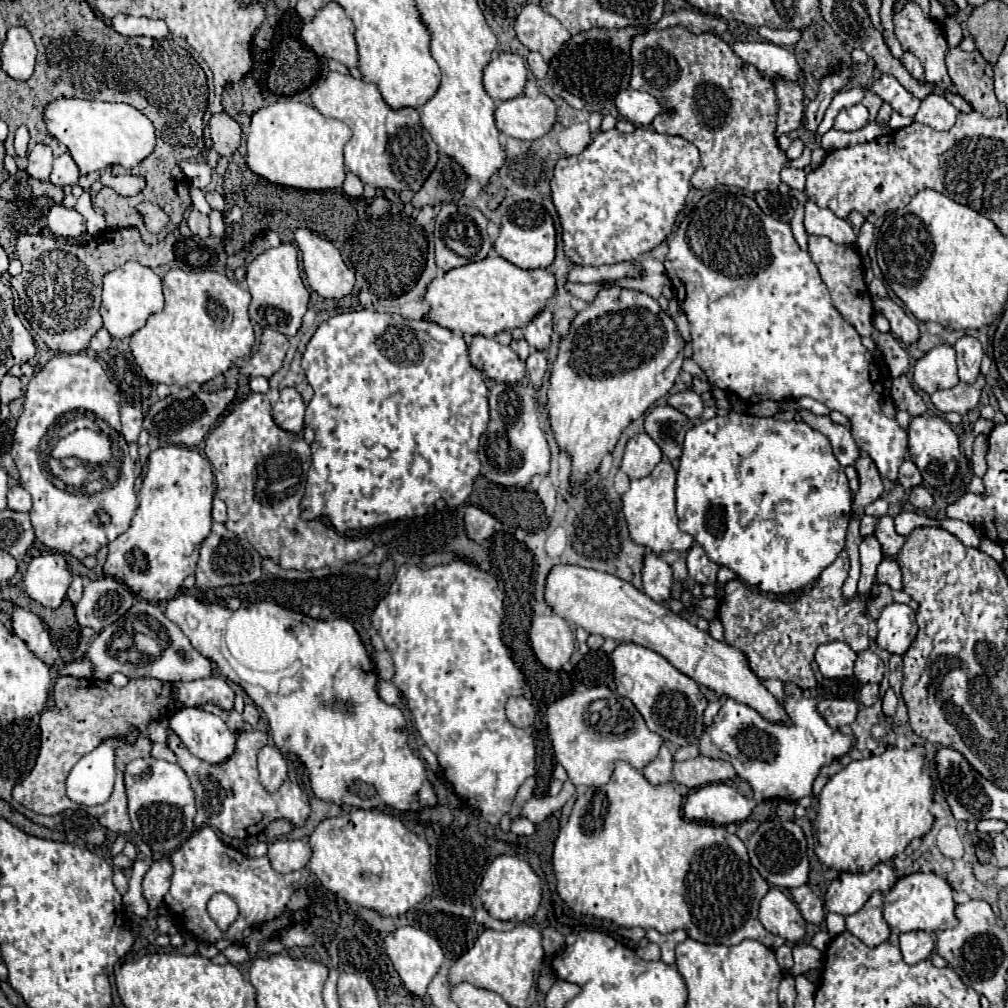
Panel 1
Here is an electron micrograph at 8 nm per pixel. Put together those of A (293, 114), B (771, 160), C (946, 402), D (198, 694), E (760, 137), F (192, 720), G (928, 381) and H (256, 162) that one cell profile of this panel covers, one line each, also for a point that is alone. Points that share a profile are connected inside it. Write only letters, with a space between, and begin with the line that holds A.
A H
B E
C
D
F
G

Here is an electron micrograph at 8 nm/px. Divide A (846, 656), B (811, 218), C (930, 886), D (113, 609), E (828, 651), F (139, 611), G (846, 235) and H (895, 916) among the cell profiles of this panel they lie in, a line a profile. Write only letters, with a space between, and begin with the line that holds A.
A E
B G
C H
D
F

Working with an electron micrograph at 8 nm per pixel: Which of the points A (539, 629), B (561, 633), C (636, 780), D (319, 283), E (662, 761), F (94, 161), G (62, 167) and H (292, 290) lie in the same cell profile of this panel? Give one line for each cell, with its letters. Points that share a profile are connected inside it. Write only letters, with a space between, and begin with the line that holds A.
A B
C
D
E
F
G
H

